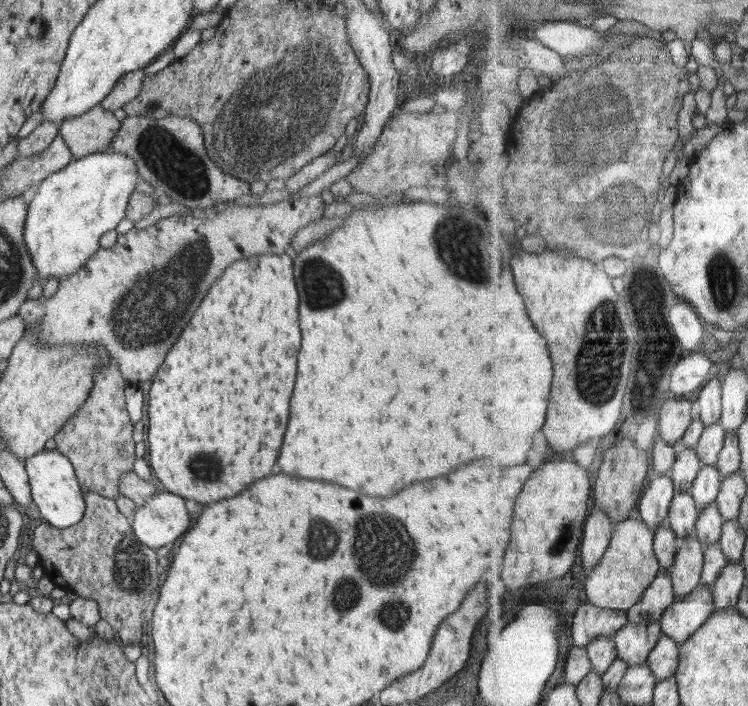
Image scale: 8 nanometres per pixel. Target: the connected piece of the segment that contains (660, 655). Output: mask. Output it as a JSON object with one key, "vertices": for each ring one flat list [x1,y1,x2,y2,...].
{"vertices":[[665,633,652,651,649,663,661,681,677,676,681,666,681,645,674,637]]}

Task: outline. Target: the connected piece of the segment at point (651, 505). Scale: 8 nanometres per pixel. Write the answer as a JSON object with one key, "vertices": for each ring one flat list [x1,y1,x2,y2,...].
{"vertices":[[658,475,644,495,640,504,642,519,648,521,654,530,668,523,679,486,670,475]]}

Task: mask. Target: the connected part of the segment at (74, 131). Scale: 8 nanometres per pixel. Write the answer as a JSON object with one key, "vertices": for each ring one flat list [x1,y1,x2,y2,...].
{"vertices":[[100,104,88,110,80,116,74,118,66,118,59,127,59,135,68,145,72,156,79,159,88,156,90,152,96,154,111,150,111,143,116,137,118,130,120,130,121,122,116,119,112,111,102,108]]}

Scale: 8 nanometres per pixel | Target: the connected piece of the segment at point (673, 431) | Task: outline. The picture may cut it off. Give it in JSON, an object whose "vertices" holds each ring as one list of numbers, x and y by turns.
{"vertices":[[682,397,662,400,658,406,660,413,660,437,674,444,684,440,694,423,694,402]]}

